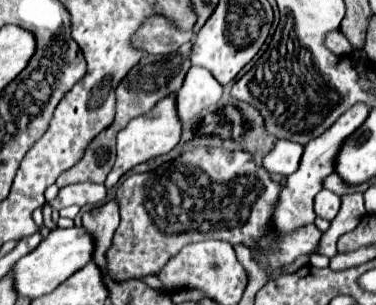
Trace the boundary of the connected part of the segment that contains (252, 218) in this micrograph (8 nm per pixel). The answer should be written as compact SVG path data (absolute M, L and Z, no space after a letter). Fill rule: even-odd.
M197 147L179 155L177 159L163 163L155 171L131 175L117 189L117 203L121 211L121 225L113 237L113 245L107 253L111 277L117 281L139 279L143 275L155 275L173 255L185 245L205 239L223 239L233 245L245 243L257 247L257 239L267 231L271 207L279 195L279 183L271 181L269 173L255 165L245 151L227 151L219 147Z

